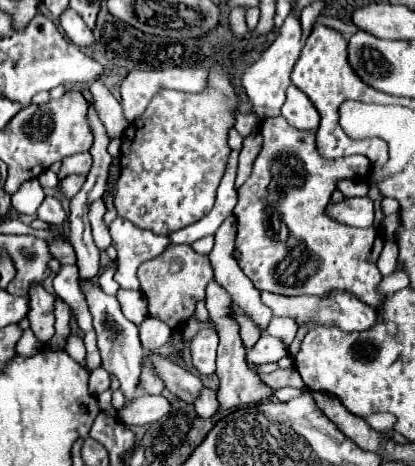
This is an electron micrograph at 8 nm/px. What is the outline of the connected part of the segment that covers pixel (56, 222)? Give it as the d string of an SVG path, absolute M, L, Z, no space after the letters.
M46 198L42 202L42 206L38 208L38 218L52 224L52 226L62 226L68 218L68 214L64 212L62 204L58 198Z

